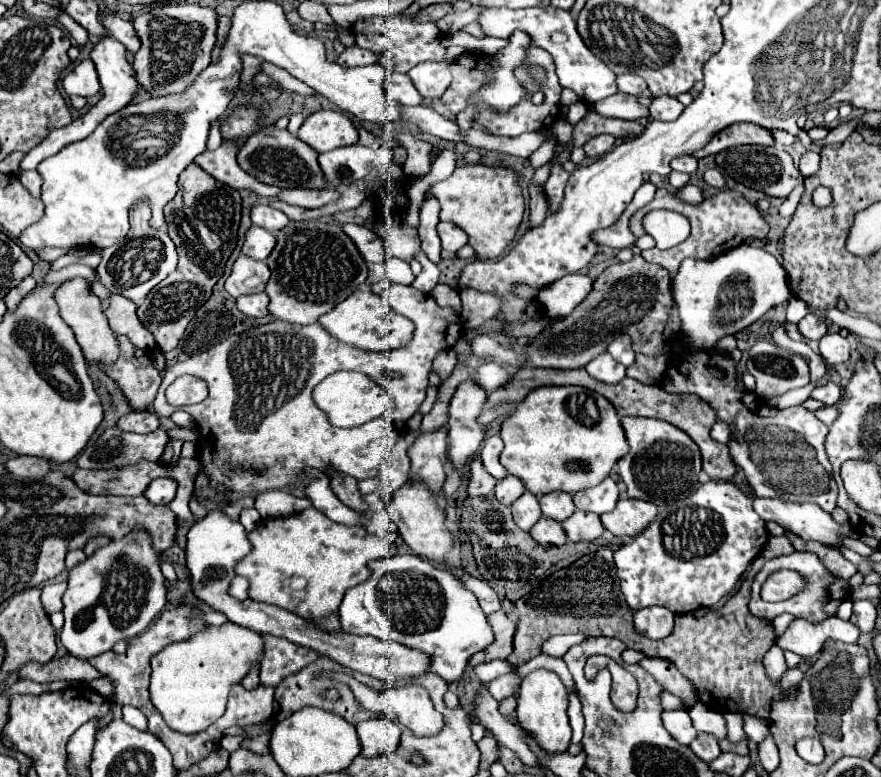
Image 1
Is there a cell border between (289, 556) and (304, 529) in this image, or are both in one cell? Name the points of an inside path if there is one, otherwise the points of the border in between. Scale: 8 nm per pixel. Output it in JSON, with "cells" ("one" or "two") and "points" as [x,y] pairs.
{"cells":"one","points":[[298,542]]}

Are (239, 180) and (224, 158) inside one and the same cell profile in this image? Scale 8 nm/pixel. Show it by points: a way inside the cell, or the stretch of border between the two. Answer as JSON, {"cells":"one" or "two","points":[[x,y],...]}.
{"cells":"one","points":[[232,169]]}

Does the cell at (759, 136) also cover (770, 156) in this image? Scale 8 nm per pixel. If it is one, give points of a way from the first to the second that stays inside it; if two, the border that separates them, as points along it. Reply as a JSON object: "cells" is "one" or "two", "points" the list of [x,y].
{"cells":"two","points":[[716,156],[716,154],[720,153],[721,151],[743,145],[760,145],[767,147],[772,147],[776,145]]}

